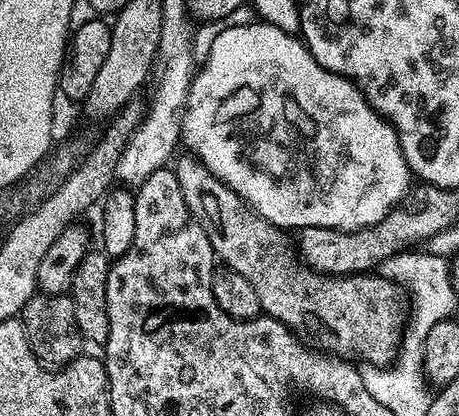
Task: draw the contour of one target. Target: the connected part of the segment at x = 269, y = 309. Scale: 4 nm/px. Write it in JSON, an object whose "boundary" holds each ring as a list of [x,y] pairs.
{"boundary":[[[183,153],[183,156],[181,155],[182,154],[180,154],[178,158],[174,160],[173,170],[175,176],[177,177],[177,181],[183,190],[185,205],[189,205],[192,217],[195,218],[198,223],[203,224],[205,233],[209,237],[211,247],[215,250],[216,256],[218,256],[222,262],[224,259],[224,261],[227,262],[224,264],[226,264],[230,270],[241,273],[241,277],[245,277],[245,281],[249,281],[249,285],[253,285],[253,289],[257,289],[259,305],[264,316],[281,320],[286,327],[291,328],[291,330],[296,333],[303,333],[303,330],[307,330],[311,335],[320,335],[320,337],[323,338],[329,346],[331,346],[328,348],[330,348],[332,352],[338,353],[340,356],[355,357],[351,355],[360,355],[360,357],[363,358],[363,361],[368,361],[375,365],[387,365],[390,364],[392,360],[394,360],[391,358],[393,358],[394,355],[399,351],[399,338],[401,338],[402,335],[405,335],[405,326],[409,319],[408,314],[406,313],[407,305],[405,302],[405,291],[404,288],[400,286],[400,284],[384,277],[382,274],[379,274],[380,276],[375,275],[376,273],[321,275],[319,272],[311,270],[310,267],[304,265],[301,262],[300,256],[293,250],[292,240],[291,243],[289,240],[287,240],[288,232],[284,230],[284,228],[275,227],[274,224],[270,223],[267,219],[263,219],[260,217],[260,215],[252,213],[249,210],[246,202],[239,198],[239,194],[233,189],[226,187],[226,185],[224,185],[216,175],[209,173],[207,166],[205,166],[205,164],[203,164],[203,162],[201,162],[200,159],[198,159],[195,155],[190,153]]]}

